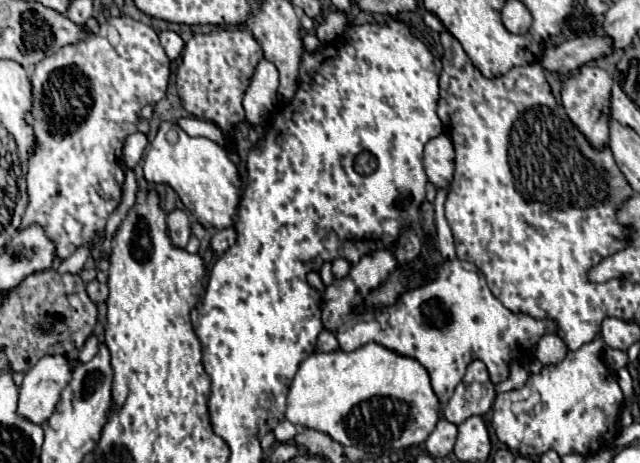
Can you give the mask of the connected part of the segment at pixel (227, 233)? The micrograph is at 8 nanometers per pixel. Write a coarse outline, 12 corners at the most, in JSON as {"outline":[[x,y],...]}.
{"outline":[[232,226],[212,236],[212,248],[226,252],[236,242]]}

